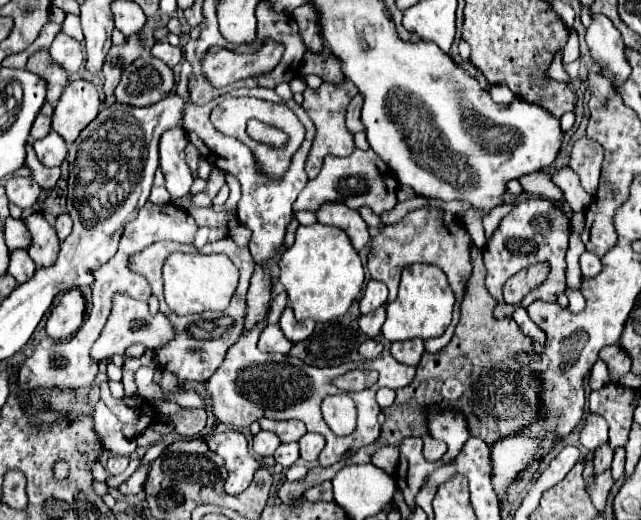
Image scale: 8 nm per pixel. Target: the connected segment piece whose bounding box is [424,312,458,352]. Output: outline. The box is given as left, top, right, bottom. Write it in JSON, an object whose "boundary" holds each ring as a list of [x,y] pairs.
{"boundary":[[[454,312],[454,320],[452,320],[452,324],[446,328],[446,332],[444,332],[440,338],[432,338],[432,340],[428,340],[428,342],[424,344],[424,348],[426,348],[428,352],[438,352],[438,350],[442,350],[442,348],[450,342],[450,338],[452,338],[452,334],[454,334],[456,320],[458,320],[458,314]]]}

